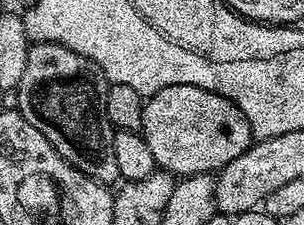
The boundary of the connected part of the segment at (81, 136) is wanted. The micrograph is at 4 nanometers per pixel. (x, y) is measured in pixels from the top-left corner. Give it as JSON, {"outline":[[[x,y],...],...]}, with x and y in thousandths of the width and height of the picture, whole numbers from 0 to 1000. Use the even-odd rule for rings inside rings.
{"outline":[[[122,187],[95,213],[95,267],[82,267],[82,320],[69,338],[69,373],[56,391],[63,458],[56,484],[174,658],[240,747],[253,747],[280,782],[342,818],[388,813],[395,804],[385,764],[385,711],[372,693],[372,564],[339,498],[326,449],[332,436],[332,382],[313,364],[342,360],[339,324],[326,316],[326,289],[293,267],[273,240],[240,231],[184,187]]]}

